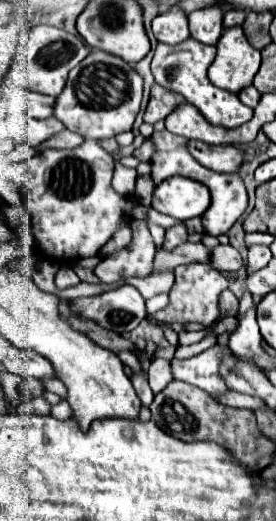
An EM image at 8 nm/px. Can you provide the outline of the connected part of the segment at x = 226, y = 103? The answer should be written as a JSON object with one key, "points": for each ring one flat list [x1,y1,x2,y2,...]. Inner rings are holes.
{"points":[[188,38,186,42,176,44,176,46,158,44,154,58,152,58,152,74,160,86,166,86,168,90,182,94,186,98,186,102,194,104,210,124,224,126,224,128,238,128,244,122,248,122,254,112,252,112,252,108,244,106,236,94,222,90,222,88,216,88,208,80,206,70,212,64,214,56,216,56,214,46,206,46,194,38]]}

